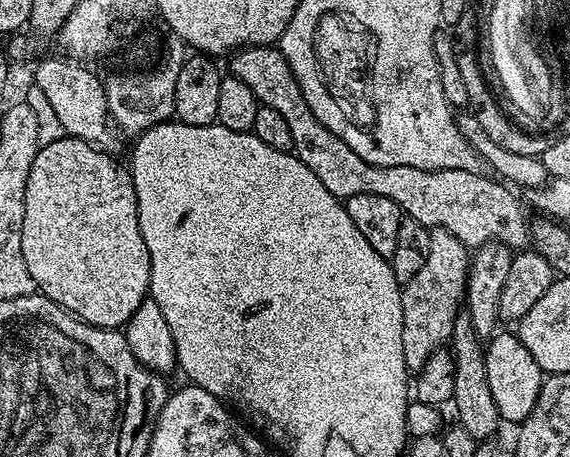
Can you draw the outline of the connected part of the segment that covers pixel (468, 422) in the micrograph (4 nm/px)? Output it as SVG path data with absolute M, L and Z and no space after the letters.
M458 314L447 346L455 360L455 392L451 406L457 409L456 421L476 440L492 439L492 434L496 432L497 425L502 425L503 419L497 401L491 397L491 380L487 376L485 363L487 350L483 339L475 332L475 324L471 324L469 314Z

